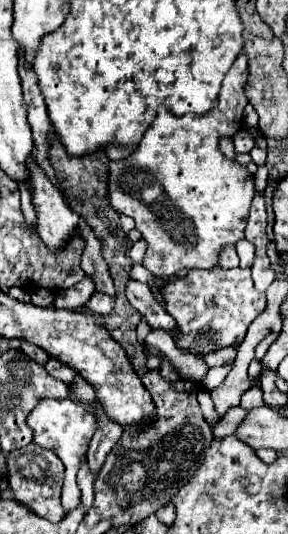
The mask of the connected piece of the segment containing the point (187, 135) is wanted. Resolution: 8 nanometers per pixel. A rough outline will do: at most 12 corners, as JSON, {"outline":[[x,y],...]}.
{"outline":[[247,56],[207,114],[159,110],[109,198],[161,278],[245,238]]}

